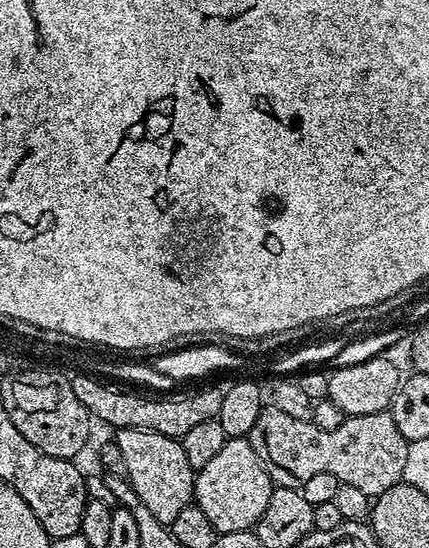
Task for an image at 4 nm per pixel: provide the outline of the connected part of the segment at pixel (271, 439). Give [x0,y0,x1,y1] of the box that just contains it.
[249,407,409,498]

